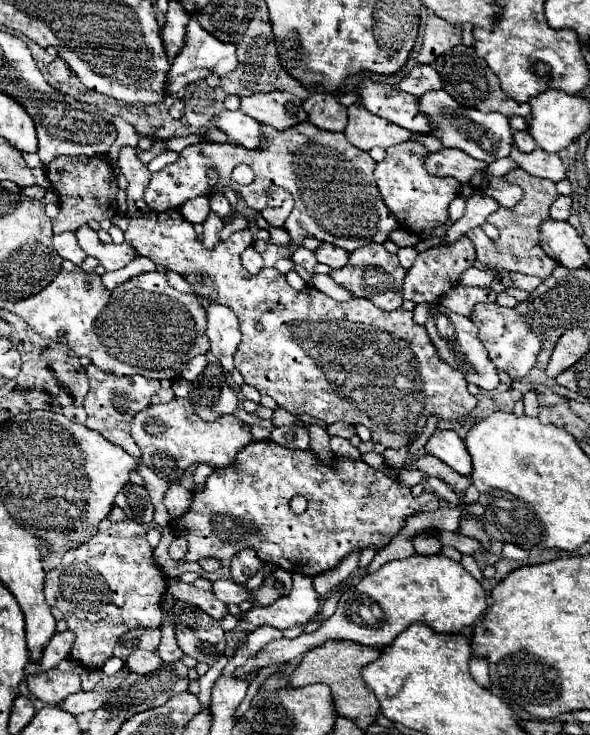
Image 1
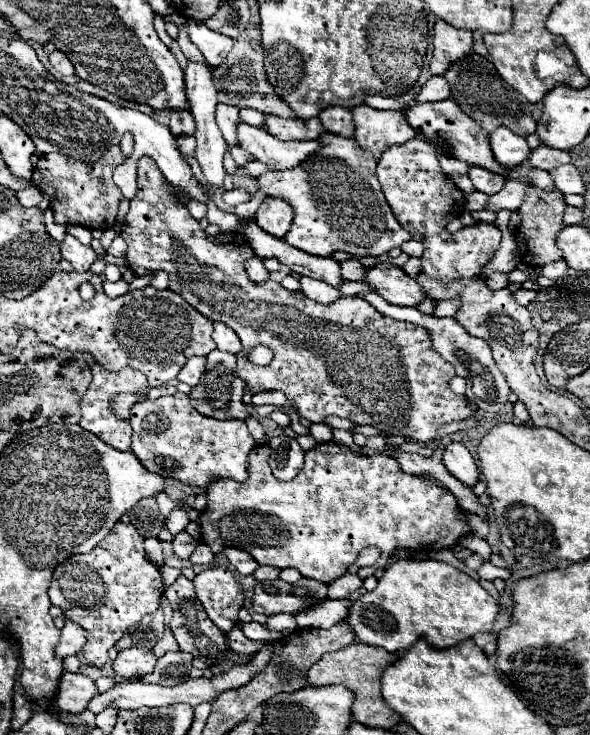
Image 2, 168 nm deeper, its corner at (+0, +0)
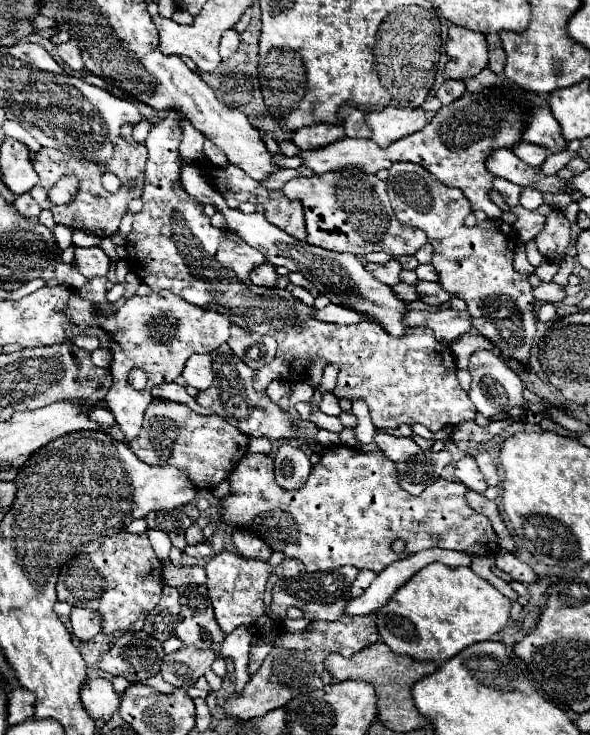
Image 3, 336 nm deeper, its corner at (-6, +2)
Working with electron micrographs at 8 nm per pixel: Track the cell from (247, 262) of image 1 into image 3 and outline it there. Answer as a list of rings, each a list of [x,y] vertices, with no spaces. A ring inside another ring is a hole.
[[[263,264],[263,266],[255,268],[249,278],[251,278],[251,282],[255,286],[267,286],[267,288],[271,288],[271,286],[275,286],[275,280],[279,276],[277,276],[277,272],[275,272],[275,268],[271,264]]]

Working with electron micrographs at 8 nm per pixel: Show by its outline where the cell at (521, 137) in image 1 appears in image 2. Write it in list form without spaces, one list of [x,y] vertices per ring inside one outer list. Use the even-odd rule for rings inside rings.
[[[545,144],[537,146],[531,150],[531,156],[529,156],[529,164],[535,166],[535,168],[541,168],[541,170],[553,170],[561,164],[567,164],[569,162],[569,154],[565,150],[555,150],[555,148],[547,148]]]

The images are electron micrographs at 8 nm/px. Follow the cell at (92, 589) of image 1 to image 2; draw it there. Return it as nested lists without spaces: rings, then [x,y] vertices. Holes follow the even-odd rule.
[[[119,522],[89,554],[71,556],[53,572],[49,586],[51,604],[59,606],[65,618],[87,630],[87,642],[81,656],[89,666],[103,668],[109,660],[109,650],[125,630],[159,608],[163,580],[159,568],[149,562],[143,542],[145,538],[131,524]]]

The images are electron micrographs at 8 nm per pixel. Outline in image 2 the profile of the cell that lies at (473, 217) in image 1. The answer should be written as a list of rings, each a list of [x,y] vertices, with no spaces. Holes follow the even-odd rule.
[[[509,178],[501,192],[497,192],[495,196],[489,196],[485,210],[489,210],[489,212],[499,212],[503,208],[517,210],[523,202],[525,184],[529,184],[527,178]]]

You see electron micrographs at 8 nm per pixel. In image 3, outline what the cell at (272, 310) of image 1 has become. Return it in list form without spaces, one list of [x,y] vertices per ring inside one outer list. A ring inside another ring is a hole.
[[[169,110],[167,118],[153,126],[149,132],[149,138],[145,142],[149,150],[147,168],[145,168],[145,188],[143,188],[143,210],[133,216],[133,232],[127,236],[127,256],[131,262],[131,270],[141,278],[143,284],[147,284],[151,290],[171,290],[173,294],[183,296],[187,302],[211,308],[221,314],[227,314],[229,320],[245,330],[269,334],[277,340],[277,358],[271,360],[267,366],[263,366],[255,374],[255,388],[261,392],[265,390],[273,378],[281,380],[297,380],[303,378],[307,370],[307,362],[311,356],[319,354],[325,356],[329,362],[339,364],[339,376],[337,386],[333,394],[337,398],[363,398],[369,404],[369,412],[373,418],[375,428],[397,428],[399,424],[423,424],[431,432],[441,430],[443,426],[457,426],[461,422],[475,420],[475,406],[469,400],[467,392],[461,388],[455,372],[455,360],[453,354],[445,344],[439,344],[433,336],[431,328],[411,328],[403,338],[391,338],[381,326],[375,322],[359,322],[349,326],[339,324],[327,324],[311,318],[311,308],[303,302],[297,302],[293,296],[271,296],[277,292],[277,288],[259,288],[253,284],[241,282],[241,276],[247,276],[245,272],[245,258],[247,250],[253,250],[245,240],[237,238],[237,234],[229,230],[213,228],[209,218],[203,214],[203,204],[195,198],[189,198],[181,186],[181,162],[179,162],[179,144],[181,144],[181,122],[183,114],[177,110]]]

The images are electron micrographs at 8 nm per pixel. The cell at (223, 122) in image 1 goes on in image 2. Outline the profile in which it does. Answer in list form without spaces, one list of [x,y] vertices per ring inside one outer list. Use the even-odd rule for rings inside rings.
[[[245,122],[237,124],[237,138],[243,150],[247,150],[253,158],[267,164],[275,170],[285,170],[301,164],[309,154],[319,150],[319,142],[283,142],[271,136],[265,128],[249,126]]]

